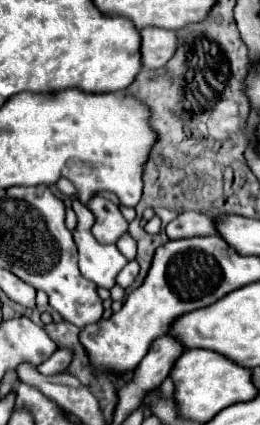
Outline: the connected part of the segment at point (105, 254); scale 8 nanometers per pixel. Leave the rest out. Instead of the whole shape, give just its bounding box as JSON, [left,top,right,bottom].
[72,199,128,289]

